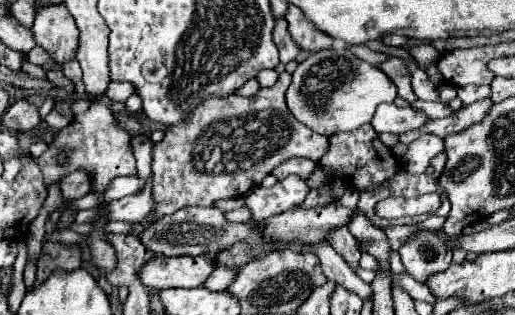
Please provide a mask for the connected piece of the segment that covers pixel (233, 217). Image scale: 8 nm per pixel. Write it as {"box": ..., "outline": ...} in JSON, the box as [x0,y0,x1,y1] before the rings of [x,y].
{"box":[226,207,250,223],"outline":[[[242,207],[242,209],[234,209],[234,211],[226,211],[226,219],[230,223],[246,223],[250,219],[250,209]]]}

